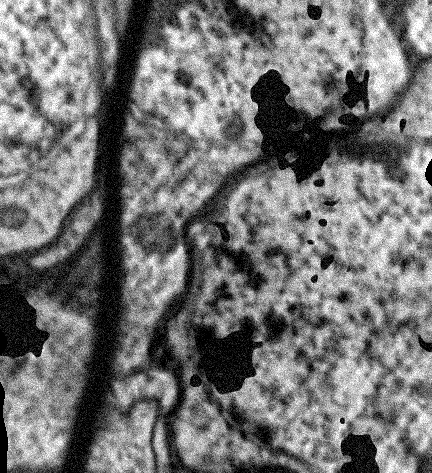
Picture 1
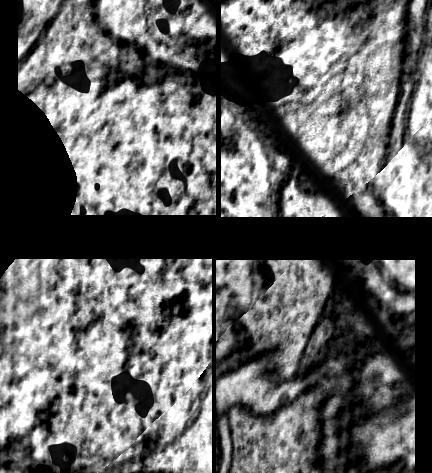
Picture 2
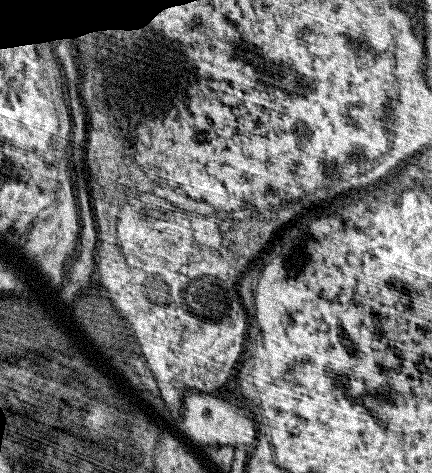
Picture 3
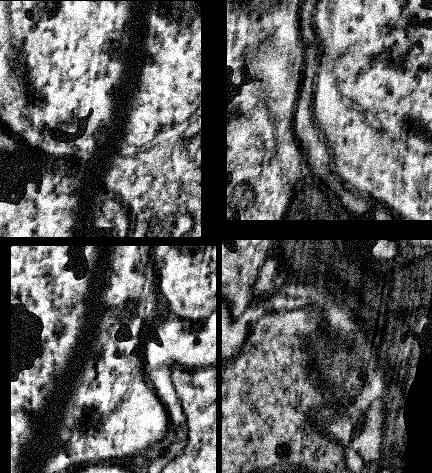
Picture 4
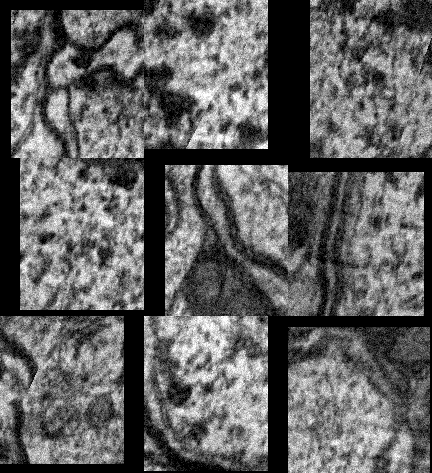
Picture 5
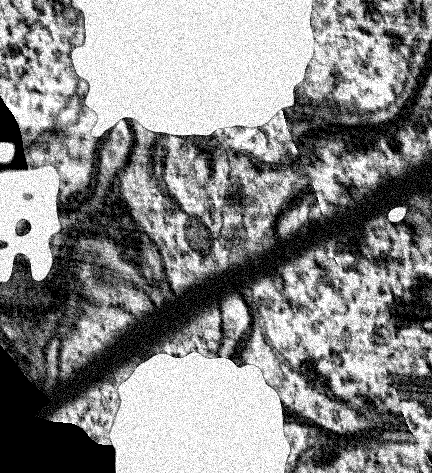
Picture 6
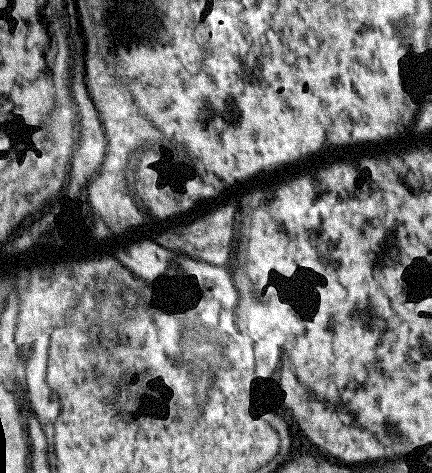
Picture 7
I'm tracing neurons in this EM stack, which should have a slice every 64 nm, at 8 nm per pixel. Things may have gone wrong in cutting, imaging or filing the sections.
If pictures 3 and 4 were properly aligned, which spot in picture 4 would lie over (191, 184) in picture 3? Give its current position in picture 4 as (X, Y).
(167, 108)

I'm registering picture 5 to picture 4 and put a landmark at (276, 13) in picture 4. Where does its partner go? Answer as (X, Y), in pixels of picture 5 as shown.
(298, 250)

